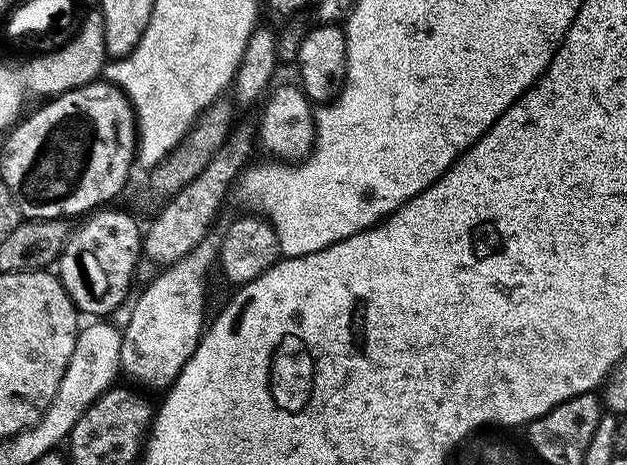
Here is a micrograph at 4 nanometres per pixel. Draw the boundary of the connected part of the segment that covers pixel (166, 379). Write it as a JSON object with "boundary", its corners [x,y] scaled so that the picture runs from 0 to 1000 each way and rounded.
{"boundary":[[[349,501],[332,503],[300,548],[260,574],[219,641],[196,703],[191,748],[193,802],[217,819],[219,832],[266,837],[316,746],[329,697],[329,606],[346,561],[351,518]]]}

